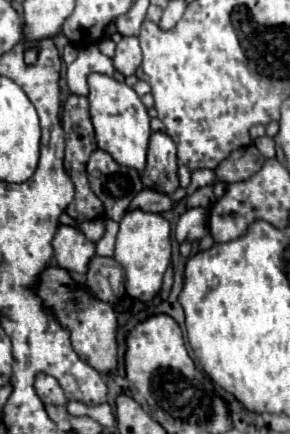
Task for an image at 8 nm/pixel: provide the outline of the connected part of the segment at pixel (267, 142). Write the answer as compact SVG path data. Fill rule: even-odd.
M262 136L258 140L254 140L254 146L262 152L264 158L272 158L274 156L274 140L268 136Z

